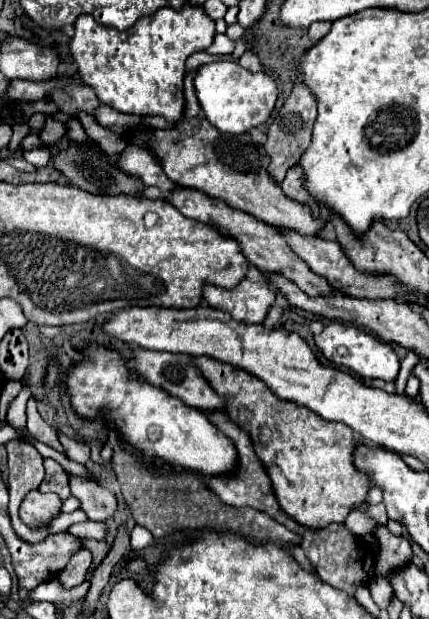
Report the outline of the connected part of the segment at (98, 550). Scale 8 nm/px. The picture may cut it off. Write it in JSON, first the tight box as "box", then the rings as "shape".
{"box":[82,540,108,578],"shape":[[[82,540],[84,548],[90,550],[94,554],[94,560],[92,560],[92,566],[88,568],[86,572],[86,578],[92,578],[94,570],[98,568],[98,564],[104,560],[104,556],[108,554],[108,544],[106,542],[96,542],[96,540]]]}

